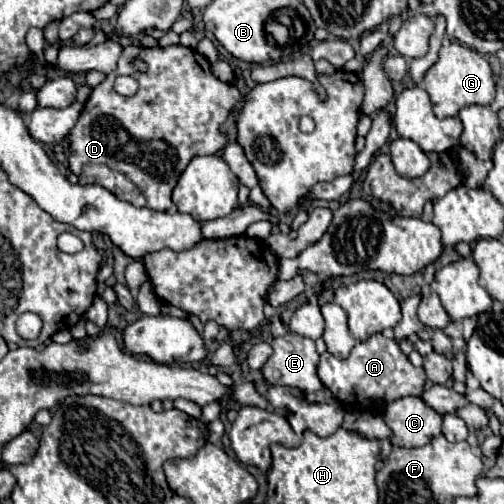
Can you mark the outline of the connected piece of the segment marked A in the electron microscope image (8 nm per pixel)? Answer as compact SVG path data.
M374 334L368 340L358 342L352 348L350 356L344 360L338 360L330 352L324 352L318 362L318 376L344 410L376 410L378 406L394 402L398 398L422 394L426 382L424 368L412 366L408 356L400 350L398 342L384 338L382 334Z

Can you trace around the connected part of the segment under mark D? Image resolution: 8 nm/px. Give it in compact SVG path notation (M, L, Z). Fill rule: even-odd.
M180 44L166 46L166 48L126 46L122 52L122 60L118 60L118 68L110 72L106 80L92 90L76 126L70 132L70 158L68 158L70 170L78 176L78 183L81 185L98 184L110 190L112 194L116 194L120 200L126 200L134 206L150 206L152 210L166 211L172 206L172 190L180 174L188 166L188 162L194 156L216 154L220 148L228 144L228 136L226 132L222 132L222 124L238 100L240 100L238 88L234 84L220 82L212 74L208 60L202 54L194 52L192 48L186 48ZM136 56L142 56L142 60L146 62L148 68L144 72L134 68ZM120 74L128 74L140 80L140 90L136 96L126 98L114 92L112 84L114 84L114 78Z

